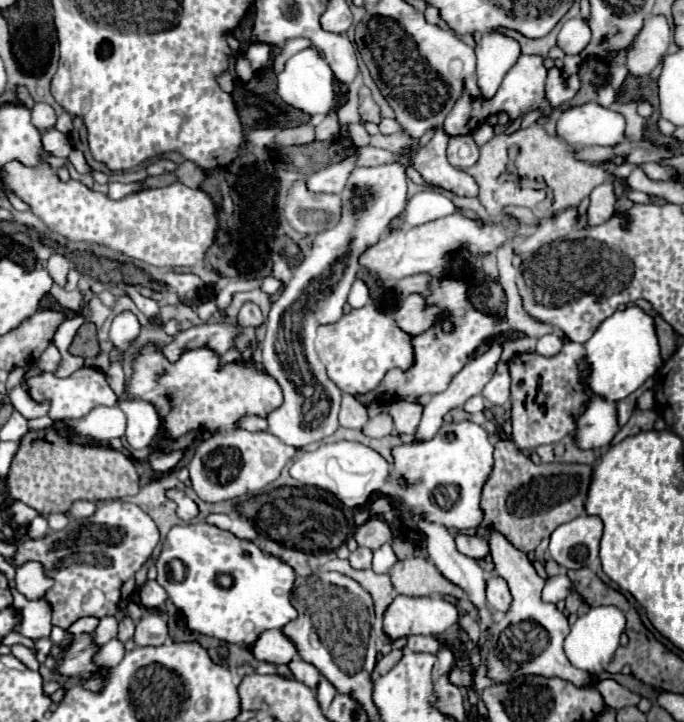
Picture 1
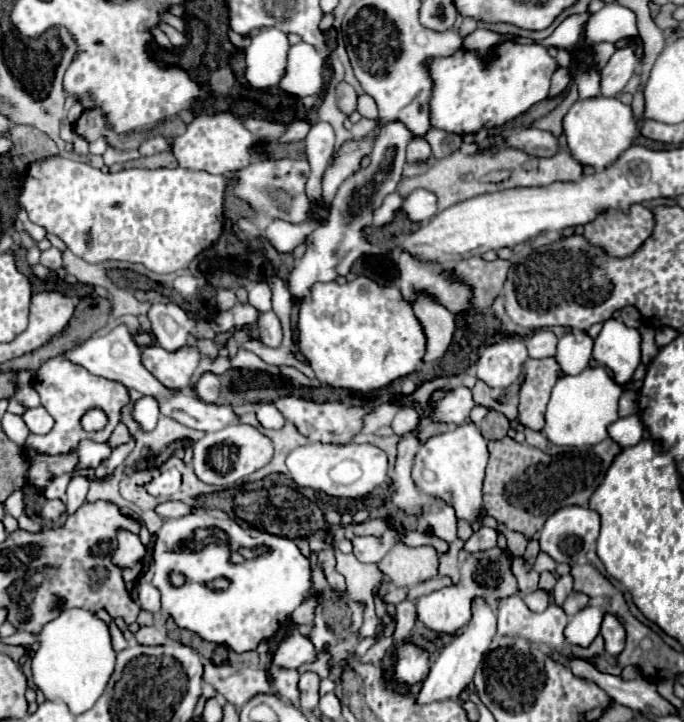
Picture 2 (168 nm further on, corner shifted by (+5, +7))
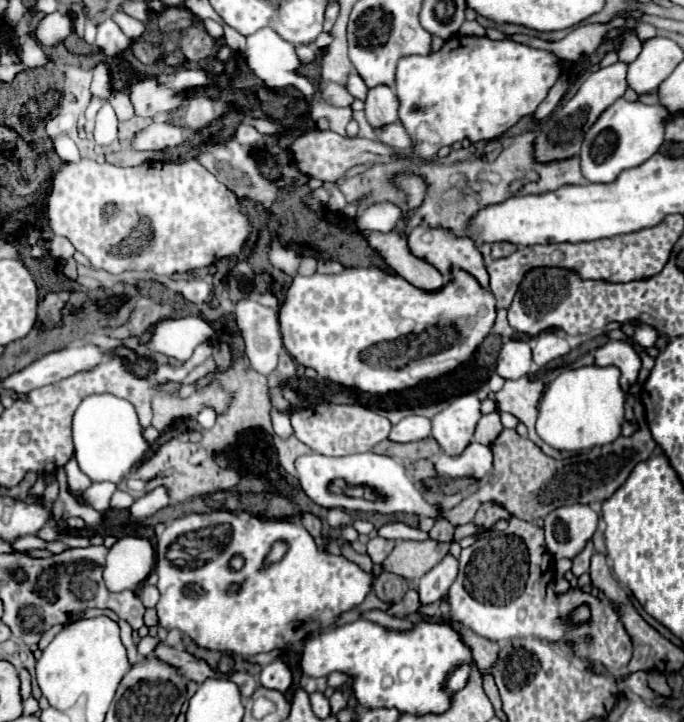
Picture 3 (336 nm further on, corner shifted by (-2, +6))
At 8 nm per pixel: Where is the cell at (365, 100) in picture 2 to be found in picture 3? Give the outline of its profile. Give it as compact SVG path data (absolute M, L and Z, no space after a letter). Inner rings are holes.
M352 73L352 75L350 75L346 87L348 87L348 91L350 91L356 99L366 101L366 97L368 97L368 87L366 87L366 83L360 79L358 73Z

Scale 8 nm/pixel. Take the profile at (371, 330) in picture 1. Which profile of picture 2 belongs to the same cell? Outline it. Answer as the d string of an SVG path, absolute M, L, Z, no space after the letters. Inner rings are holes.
M357 276L349 282L317 282L311 286L309 296L299 304L297 316L297 350L305 356L319 382L335 388L369 392L389 386L393 380L419 370L425 362L427 338L411 304L401 296L399 288L381 286L367 276Z

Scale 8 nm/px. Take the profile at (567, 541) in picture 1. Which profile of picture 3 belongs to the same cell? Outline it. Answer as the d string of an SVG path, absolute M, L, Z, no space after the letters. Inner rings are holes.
M566 505L554 509L544 519L546 549L554 559L574 559L594 537L598 529L598 513L588 505Z

